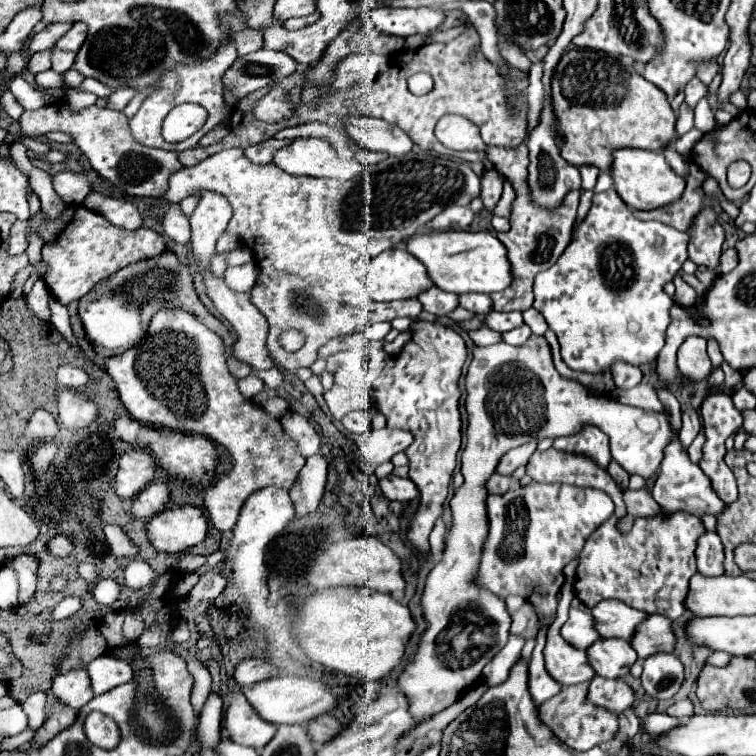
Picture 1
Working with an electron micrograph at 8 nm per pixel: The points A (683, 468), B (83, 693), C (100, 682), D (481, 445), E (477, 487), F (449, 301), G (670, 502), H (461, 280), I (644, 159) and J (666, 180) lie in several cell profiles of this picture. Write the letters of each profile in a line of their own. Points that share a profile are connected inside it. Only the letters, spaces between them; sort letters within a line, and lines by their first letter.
A G
B
C
D E
F
H
I J

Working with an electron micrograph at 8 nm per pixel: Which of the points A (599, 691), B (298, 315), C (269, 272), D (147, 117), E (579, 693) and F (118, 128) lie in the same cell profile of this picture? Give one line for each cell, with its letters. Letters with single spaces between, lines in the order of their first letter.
A
B C
D
E
F

